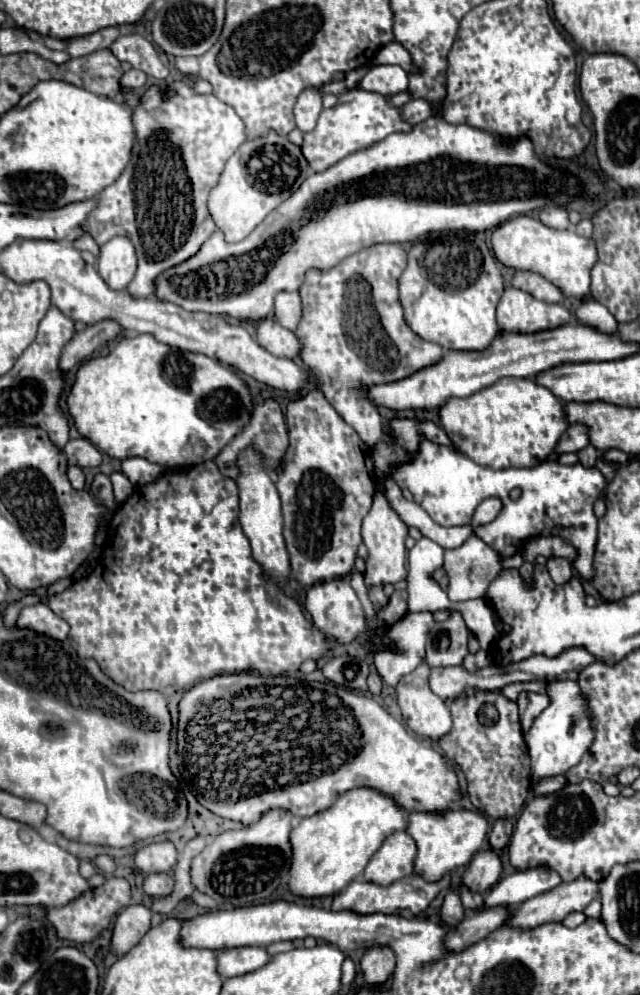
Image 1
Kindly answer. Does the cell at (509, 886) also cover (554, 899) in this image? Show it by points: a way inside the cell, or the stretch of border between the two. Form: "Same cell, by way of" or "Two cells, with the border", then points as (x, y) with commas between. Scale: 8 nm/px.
Two cells, with the border (511, 910), (525, 902), (525, 900), (529, 900), (529, 898), (534, 898), (539, 894), (543, 894), (543, 892), (556, 888), (562, 881)

